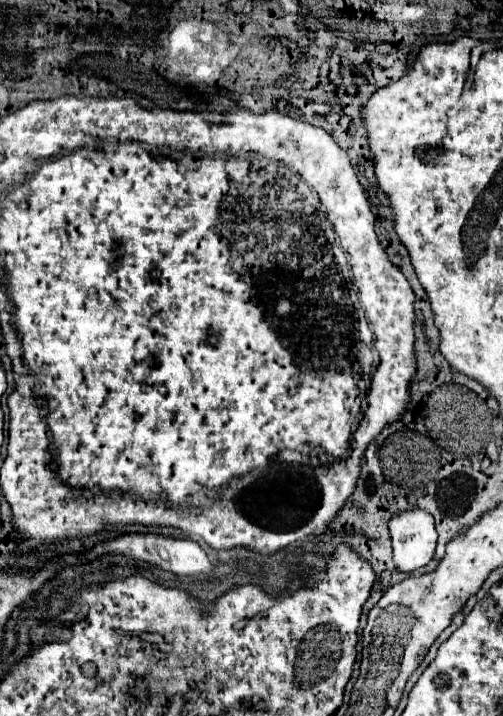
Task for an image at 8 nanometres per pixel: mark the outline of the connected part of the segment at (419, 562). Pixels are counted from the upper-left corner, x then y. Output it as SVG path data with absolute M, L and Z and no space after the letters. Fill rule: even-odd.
M424 510L400 512L390 520L394 564L400 572L410 574L434 560L436 528L434 518Z

